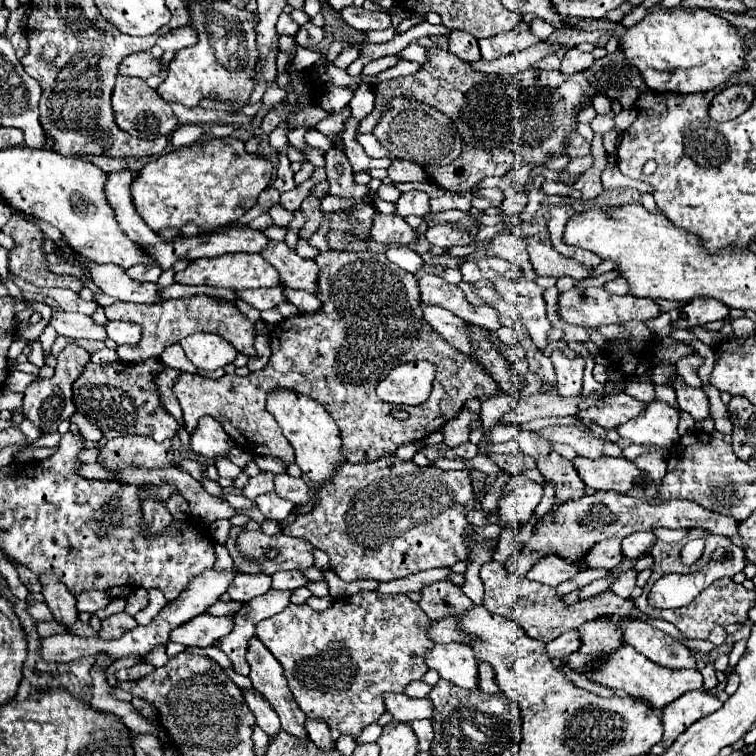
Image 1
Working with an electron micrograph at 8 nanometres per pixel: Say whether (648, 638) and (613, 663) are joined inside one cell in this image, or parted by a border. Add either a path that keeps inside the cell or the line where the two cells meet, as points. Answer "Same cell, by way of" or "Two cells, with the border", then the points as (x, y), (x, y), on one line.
Two cells, with the border (624, 644), (632, 645), (639, 653), (642, 653), (653, 663), (661, 665), (661, 667), (668, 667), (672, 670), (698, 669)

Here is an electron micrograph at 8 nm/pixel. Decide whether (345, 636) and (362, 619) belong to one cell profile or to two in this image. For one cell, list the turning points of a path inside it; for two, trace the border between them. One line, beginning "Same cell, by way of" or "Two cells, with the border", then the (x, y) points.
Same cell, by way of (345, 620)

